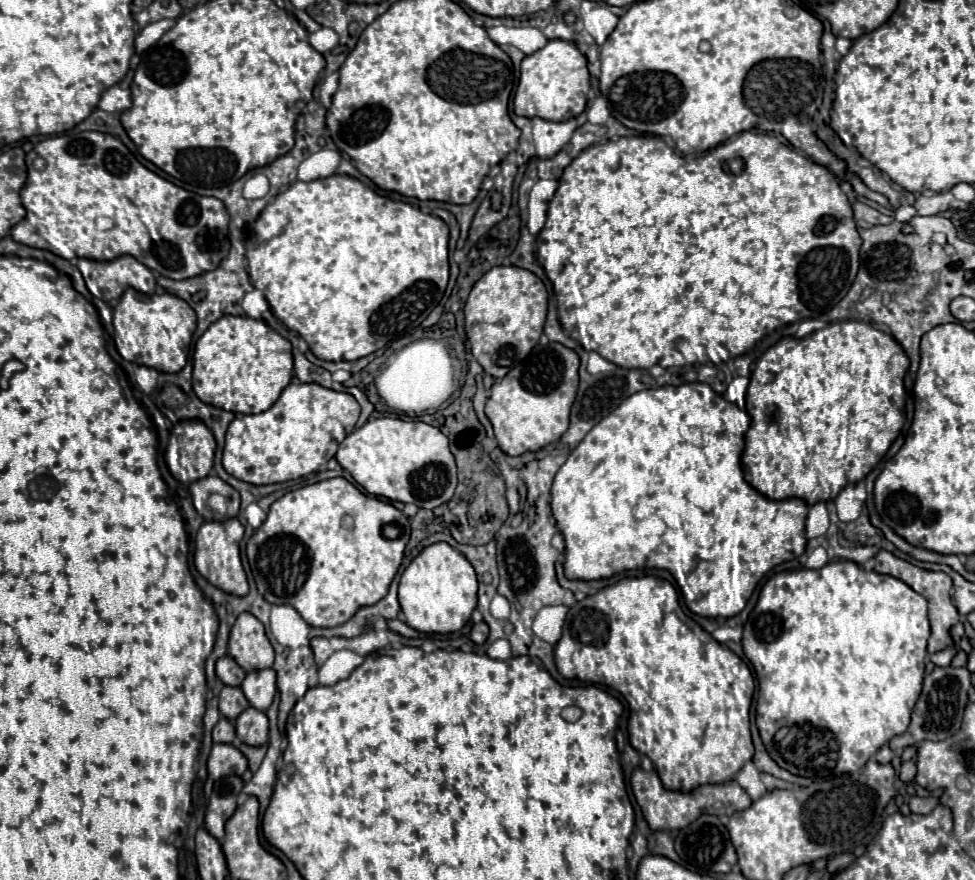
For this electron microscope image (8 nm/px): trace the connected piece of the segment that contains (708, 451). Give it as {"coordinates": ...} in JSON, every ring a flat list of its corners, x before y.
{"coordinates":[[692,382,692,384,682,384,682,386,662,386,662,388,650,388,632,394,624,404,620,404,612,414,602,418,588,434,586,438,572,450,568,456,566,464,558,470,552,486,552,516,556,520,558,530,564,536,566,542,566,562,564,562,564,576,568,580,604,580,612,578,620,572,626,570,648,570,648,568,660,568,668,570,674,580,678,582,686,606,704,618,723,618,727,625,735,627,734,617,738,616,746,607,746,604,752,596,754,590,764,578,764,584,774,576,773,569,788,562,792,558,801,557,806,550,807,539,805,536,805,520,808,514,808,504,790,498,782,502,772,502,758,494,746,480,744,472,740,468,740,458,744,452,744,438,746,430,750,426,750,416,746,414,745,409,740,409,736,404,726,402,720,394,716,394,708,384,702,382]]}

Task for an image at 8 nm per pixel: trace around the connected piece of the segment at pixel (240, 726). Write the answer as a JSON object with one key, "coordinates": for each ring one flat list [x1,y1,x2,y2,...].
{"coordinates":[[246,708,234,722,236,736,242,744,248,746,264,746,268,742,268,718,264,712]]}

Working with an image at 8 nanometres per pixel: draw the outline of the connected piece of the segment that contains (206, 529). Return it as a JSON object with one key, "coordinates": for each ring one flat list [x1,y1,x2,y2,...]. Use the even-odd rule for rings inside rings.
{"coordinates":[[232,518,226,522,206,522,200,526,196,536,196,552,194,552,194,566,208,580,212,586,220,588,222,592,228,592,232,596,244,598,248,594,248,580,240,562,240,540,244,536,244,526]]}

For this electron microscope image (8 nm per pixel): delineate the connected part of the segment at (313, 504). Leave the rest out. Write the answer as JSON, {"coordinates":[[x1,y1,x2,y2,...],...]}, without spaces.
{"coordinates":[[344,478,316,482,284,494,270,506,268,518,246,544,246,556,254,574,258,592,270,604,288,604,316,628,332,628,348,622,360,608,372,606,388,594,404,548,410,538,410,522,404,512,376,496,360,492]]}

